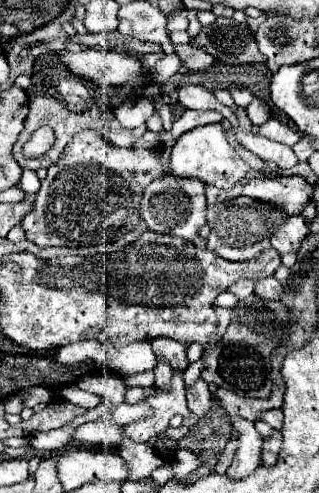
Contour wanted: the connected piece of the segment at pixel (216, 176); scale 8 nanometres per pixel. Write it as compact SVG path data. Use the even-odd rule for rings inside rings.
M206 124L198 126L178 138L178 142L172 148L170 154L170 172L180 178L198 178L204 184L212 184L222 190L234 188L246 174L248 164L240 158L236 148L228 142L228 136L224 134L220 124Z

